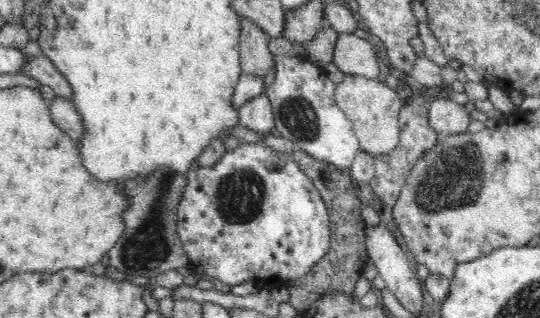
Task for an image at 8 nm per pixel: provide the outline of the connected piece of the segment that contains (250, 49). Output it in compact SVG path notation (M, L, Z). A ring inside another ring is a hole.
M242 18L240 26L239 61L241 73L258 75L258 77L262 77L263 79L268 71L274 70L275 66L274 55L270 53L268 48L267 34L250 19Z

